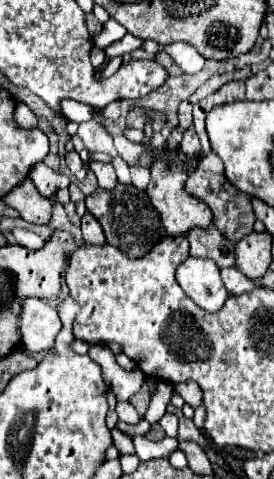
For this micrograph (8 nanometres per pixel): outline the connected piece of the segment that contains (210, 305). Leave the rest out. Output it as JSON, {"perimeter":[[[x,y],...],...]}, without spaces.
{"perimeter":[[[186,258],[176,270],[176,280],[184,294],[206,312],[220,310],[228,298],[220,268],[210,258]]]}

